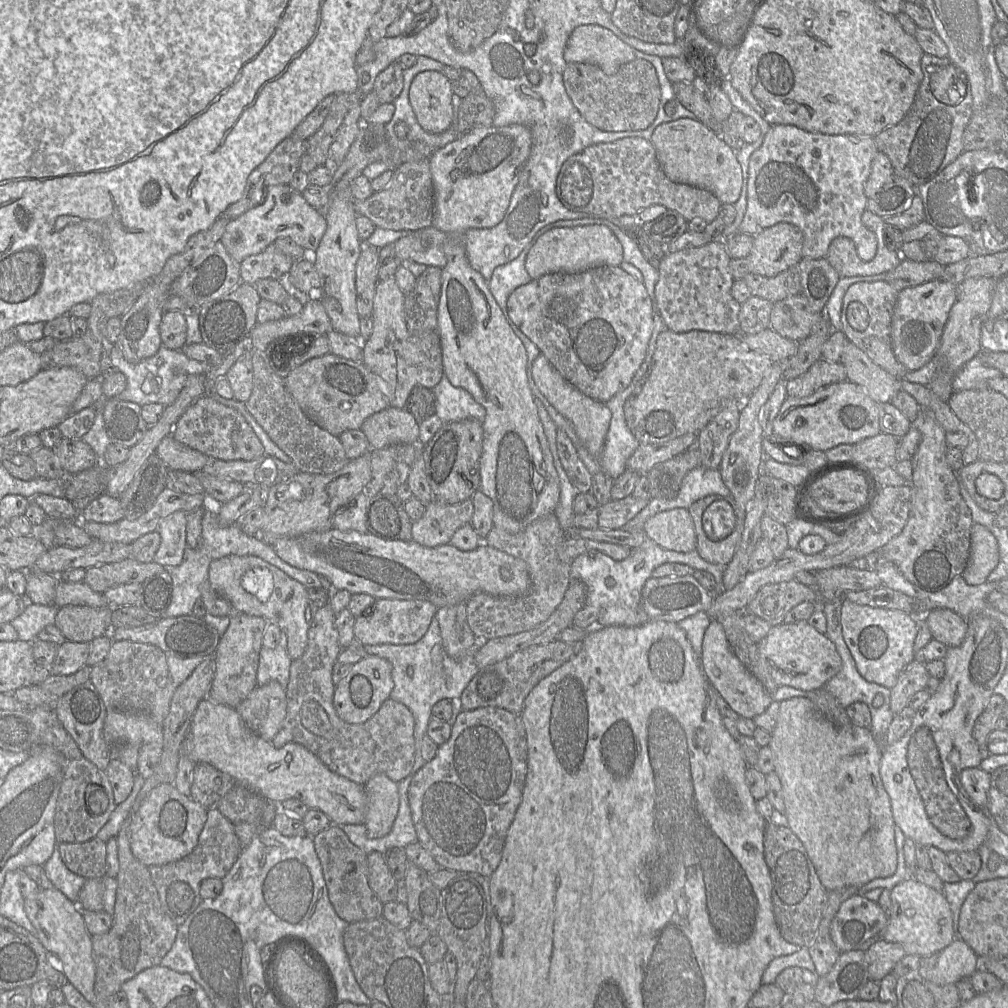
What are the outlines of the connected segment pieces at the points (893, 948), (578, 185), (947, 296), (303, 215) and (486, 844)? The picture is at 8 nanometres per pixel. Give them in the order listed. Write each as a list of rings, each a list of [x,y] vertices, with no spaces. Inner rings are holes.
[[[881,938],[877,939],[866,951],[869,979],[879,982],[891,973],[897,962],[905,955],[900,944],[887,942]]]
[[[628,137],[587,147],[562,165],[557,178],[557,194],[572,211],[601,219],[617,219],[659,204],[681,214],[688,222],[701,218],[708,224],[717,216],[721,202],[711,192],[671,181],[662,171],[652,143],[641,137]]]
[[[942,280],[909,287],[899,292],[891,324],[891,345],[898,362],[908,371],[922,368],[936,354],[949,312],[956,301],[957,286]]]
[[[284,184],[271,187],[262,204],[230,220],[220,240],[238,263],[261,253],[279,238],[291,238],[312,255],[319,247],[326,228],[325,214],[310,206],[301,193]]]
[[[481,707],[474,710],[464,710],[456,718],[449,721],[452,724],[450,738],[438,746],[436,756],[424,764],[413,776],[409,789],[408,801],[418,842],[430,853],[441,868],[462,872],[474,872],[490,877],[500,863],[508,830],[514,820],[520,805],[528,766],[526,731],[520,714],[499,707]]]

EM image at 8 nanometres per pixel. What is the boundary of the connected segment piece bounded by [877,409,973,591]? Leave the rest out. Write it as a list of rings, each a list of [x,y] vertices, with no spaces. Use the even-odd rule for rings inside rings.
[[[922,409],[912,422],[921,434],[921,441],[911,457],[912,478],[911,505],[907,523],[903,530],[883,545],[877,554],[892,562],[902,575],[913,585],[928,591],[937,591],[946,587],[956,575],[961,575],[970,555],[972,513],[960,493],[960,482],[957,473],[946,462],[948,449],[946,431],[935,419],[934,414]]]

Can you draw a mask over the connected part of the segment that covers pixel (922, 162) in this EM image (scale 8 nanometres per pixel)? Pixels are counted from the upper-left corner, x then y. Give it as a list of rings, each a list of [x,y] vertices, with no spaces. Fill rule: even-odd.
[[[923,53],[921,68],[924,77],[909,111],[899,123],[874,137],[878,152],[889,158],[894,176],[907,179],[916,189],[931,181],[963,152],[963,133],[973,114],[973,98],[968,80],[964,80],[965,95],[956,105],[939,102],[930,89],[930,76],[950,63],[948,56]]]

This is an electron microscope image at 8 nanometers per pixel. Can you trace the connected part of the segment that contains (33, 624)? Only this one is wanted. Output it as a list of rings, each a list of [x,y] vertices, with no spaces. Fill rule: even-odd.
[[[27,602],[24,612],[10,623],[21,641],[34,642],[44,627],[55,624],[57,613],[58,608],[55,605]]]

